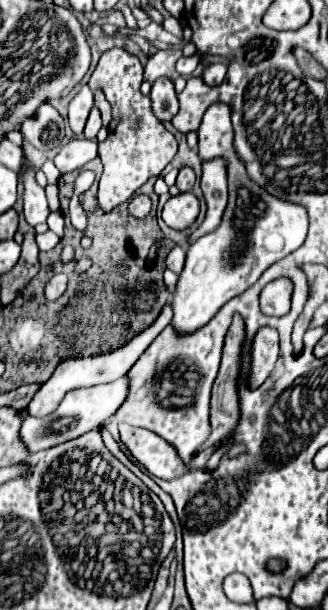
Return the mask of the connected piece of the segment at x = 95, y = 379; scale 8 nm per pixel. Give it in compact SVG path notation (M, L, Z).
M167 304L163 308L163 312L159 314L159 318L147 328L143 330L139 336L135 336L129 344L125 344L123 348L115 350L115 352L109 352L109 354L101 354L101 356L87 356L87 358L67 358L63 360L57 370L53 372L53 376L39 388L39 392L35 394L35 398L31 400L31 404L27 406L29 414L35 416L35 418L45 418L47 414L53 414L57 410L57 406L61 404L63 396L75 388L87 388L87 386L97 386L97 384L105 384L105 382L113 382L121 376L125 376L131 366L139 360L139 354L143 354L147 350L147 346L155 340L155 336L171 322L171 306Z

